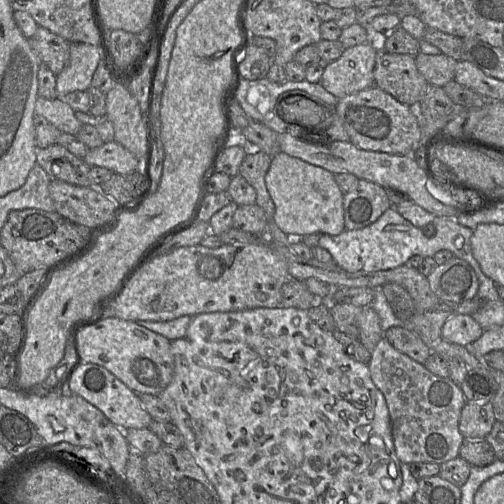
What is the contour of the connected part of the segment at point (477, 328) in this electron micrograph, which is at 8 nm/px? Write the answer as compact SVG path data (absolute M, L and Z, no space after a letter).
M455 315L449 318L442 327L441 339L467 347L477 341L484 330L470 315Z

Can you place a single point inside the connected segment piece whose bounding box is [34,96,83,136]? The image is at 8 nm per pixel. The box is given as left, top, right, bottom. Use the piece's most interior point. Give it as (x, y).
(57, 112)

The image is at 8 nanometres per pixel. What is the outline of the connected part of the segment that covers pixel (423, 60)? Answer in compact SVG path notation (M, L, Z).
M419 52L415 56L418 71L429 84L438 87L443 87L454 80L456 62L453 58L443 53L427 55Z

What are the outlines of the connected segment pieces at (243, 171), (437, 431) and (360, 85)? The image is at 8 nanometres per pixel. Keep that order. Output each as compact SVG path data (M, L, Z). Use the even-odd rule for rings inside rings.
M262 151L248 154L241 163L238 174L254 188L256 204L265 212L267 223L272 221L275 213L275 205L265 184L271 159L272 157Z
M382 338L371 351L368 368L373 383L386 400L394 449L401 463L441 465L459 456L461 445L465 441L459 430L459 419L467 401L458 385L449 377L443 378L432 374L422 364L395 349L385 338Z
M370 43L346 48L337 60L325 65L320 84L337 99L374 86L377 54Z

